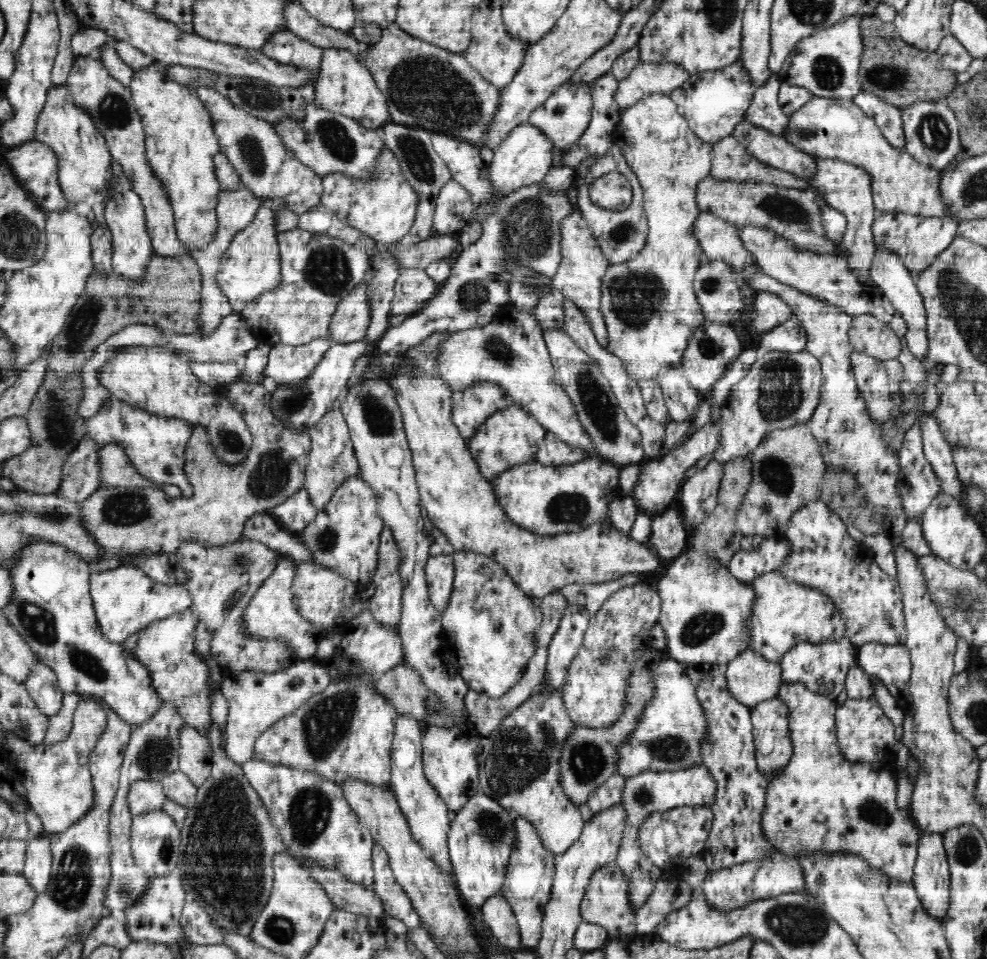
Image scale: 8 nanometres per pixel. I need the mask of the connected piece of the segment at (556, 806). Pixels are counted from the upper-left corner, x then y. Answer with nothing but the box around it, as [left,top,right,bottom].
[479,689,584,856]

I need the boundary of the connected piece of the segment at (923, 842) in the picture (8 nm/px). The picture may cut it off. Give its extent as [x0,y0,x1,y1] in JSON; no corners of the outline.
[912,833,950,923]

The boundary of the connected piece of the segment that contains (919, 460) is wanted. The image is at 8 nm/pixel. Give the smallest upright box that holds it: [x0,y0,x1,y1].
[897,422,942,519]

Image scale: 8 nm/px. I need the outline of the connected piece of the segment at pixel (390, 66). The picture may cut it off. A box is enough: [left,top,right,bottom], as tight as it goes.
[360,21,500,147]

